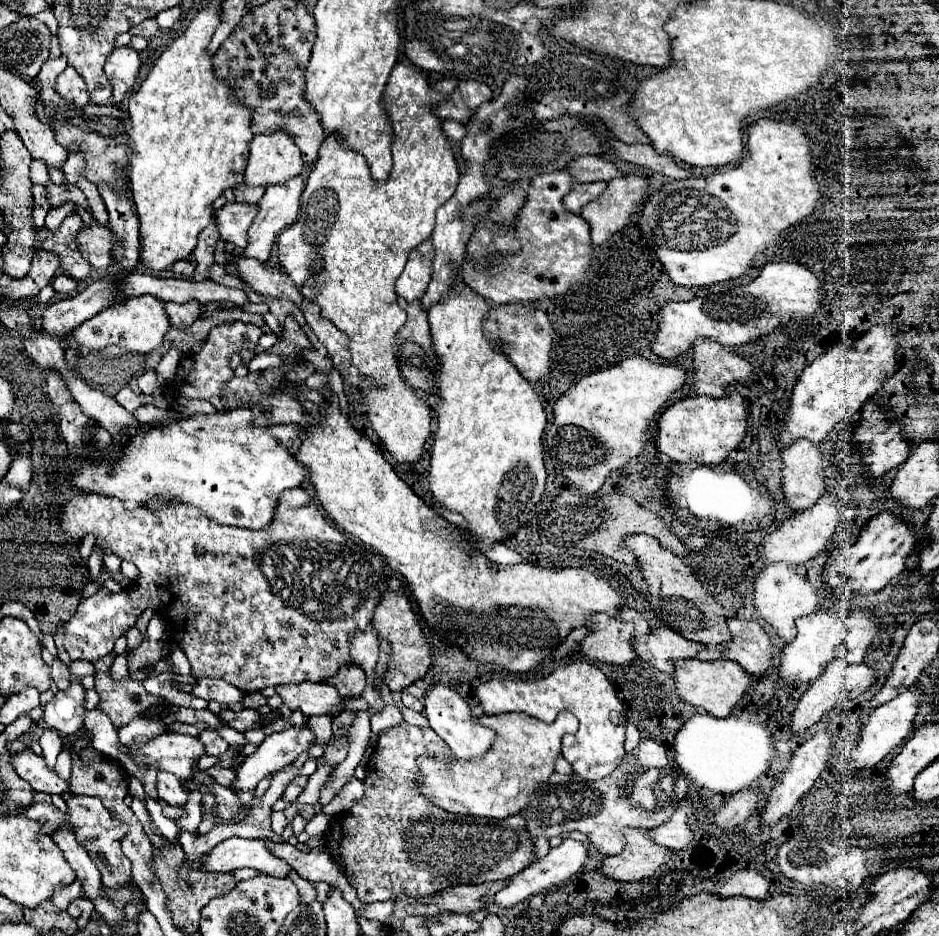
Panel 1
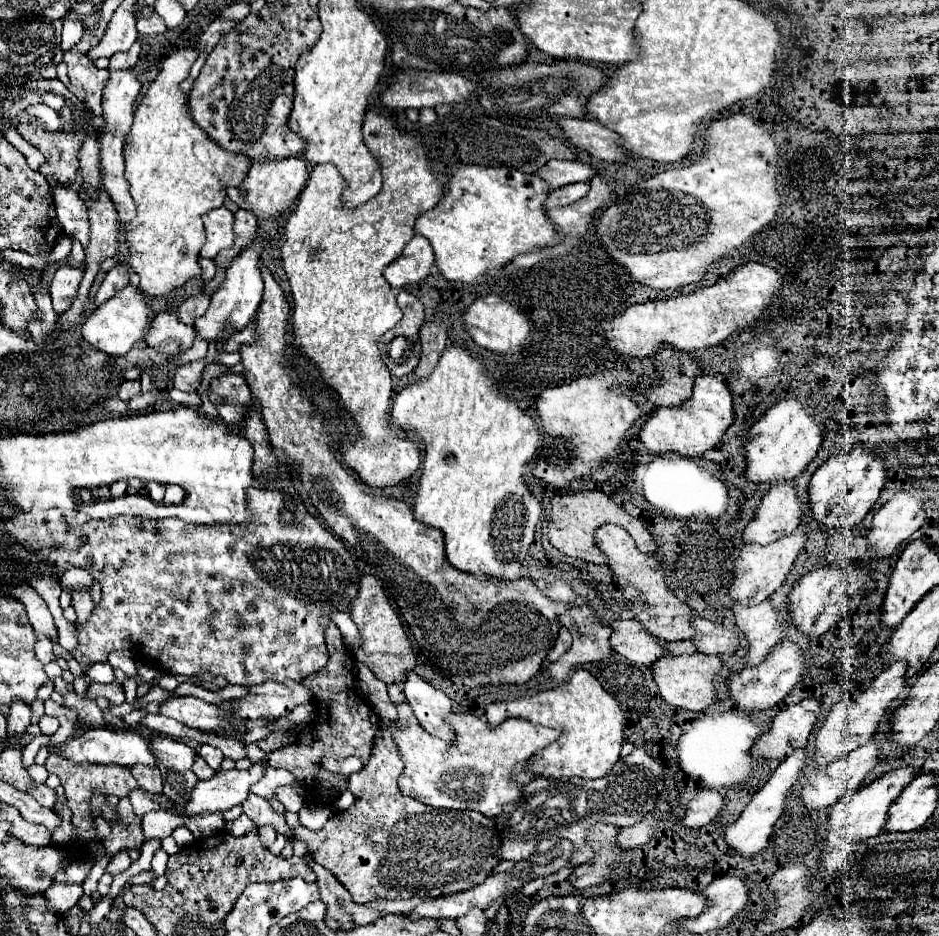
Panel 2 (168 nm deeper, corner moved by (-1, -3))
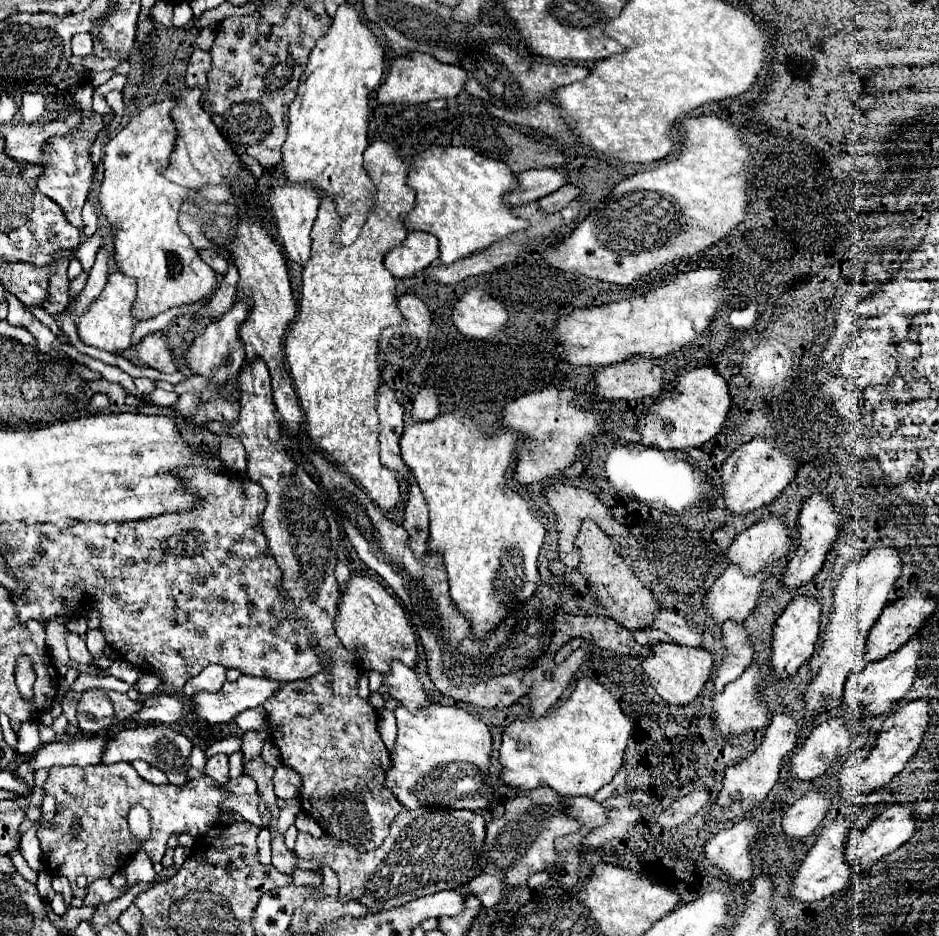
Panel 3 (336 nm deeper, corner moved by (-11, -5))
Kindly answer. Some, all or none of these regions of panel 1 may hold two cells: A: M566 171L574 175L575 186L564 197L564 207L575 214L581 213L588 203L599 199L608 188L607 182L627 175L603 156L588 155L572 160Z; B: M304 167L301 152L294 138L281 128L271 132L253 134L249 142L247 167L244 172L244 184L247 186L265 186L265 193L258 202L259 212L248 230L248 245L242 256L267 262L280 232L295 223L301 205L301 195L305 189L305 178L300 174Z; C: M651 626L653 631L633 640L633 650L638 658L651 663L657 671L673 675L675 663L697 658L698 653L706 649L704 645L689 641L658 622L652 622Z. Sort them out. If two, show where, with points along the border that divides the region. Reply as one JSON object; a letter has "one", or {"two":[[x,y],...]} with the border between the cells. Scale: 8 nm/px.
{"A":{"two":[[575,182],[592,182],[596,180],[606,182]]},"B":{"two":[[299,174],[281,183],[265,186]]},"C":"one"}

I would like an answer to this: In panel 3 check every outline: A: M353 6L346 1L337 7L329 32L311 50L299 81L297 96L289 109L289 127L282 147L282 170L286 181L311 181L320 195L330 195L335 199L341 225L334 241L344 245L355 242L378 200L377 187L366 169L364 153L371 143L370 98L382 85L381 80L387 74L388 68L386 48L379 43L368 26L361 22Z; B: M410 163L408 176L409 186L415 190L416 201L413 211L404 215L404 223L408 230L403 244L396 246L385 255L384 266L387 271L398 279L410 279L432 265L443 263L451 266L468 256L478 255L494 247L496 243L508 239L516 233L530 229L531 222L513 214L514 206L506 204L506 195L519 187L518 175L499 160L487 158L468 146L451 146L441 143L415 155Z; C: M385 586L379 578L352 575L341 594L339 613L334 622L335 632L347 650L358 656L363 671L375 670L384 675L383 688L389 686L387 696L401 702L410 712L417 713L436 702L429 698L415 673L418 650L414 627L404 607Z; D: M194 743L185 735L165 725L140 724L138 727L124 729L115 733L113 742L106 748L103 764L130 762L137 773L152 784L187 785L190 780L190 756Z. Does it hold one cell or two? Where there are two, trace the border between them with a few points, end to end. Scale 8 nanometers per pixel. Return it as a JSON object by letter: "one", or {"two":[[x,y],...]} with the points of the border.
{"A":"one","B":{"two":[[408,232],[419,230],[431,233],[436,238],[438,244],[439,261]]},"C":{"two":[[413,668],[396,660],[390,665],[390,671],[384,675]]},"D":{"two":[[131,763],[137,759],[153,763],[166,775],[168,783]]}}

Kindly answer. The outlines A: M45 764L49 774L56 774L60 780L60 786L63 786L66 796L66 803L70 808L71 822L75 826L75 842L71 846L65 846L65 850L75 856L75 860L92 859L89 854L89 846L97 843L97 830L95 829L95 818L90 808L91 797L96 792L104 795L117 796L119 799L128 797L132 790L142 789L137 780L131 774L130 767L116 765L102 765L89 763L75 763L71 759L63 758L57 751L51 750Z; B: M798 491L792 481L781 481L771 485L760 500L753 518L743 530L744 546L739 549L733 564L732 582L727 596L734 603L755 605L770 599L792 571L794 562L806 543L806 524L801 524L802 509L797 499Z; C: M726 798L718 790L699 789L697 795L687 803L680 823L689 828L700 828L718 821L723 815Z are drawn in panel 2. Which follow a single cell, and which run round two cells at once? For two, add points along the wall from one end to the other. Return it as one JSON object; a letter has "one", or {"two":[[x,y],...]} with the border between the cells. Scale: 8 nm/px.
{"A":"one","B":{"two":[[801,524],[789,534],[779,537],[768,544],[744,544]]},"C":"one"}

